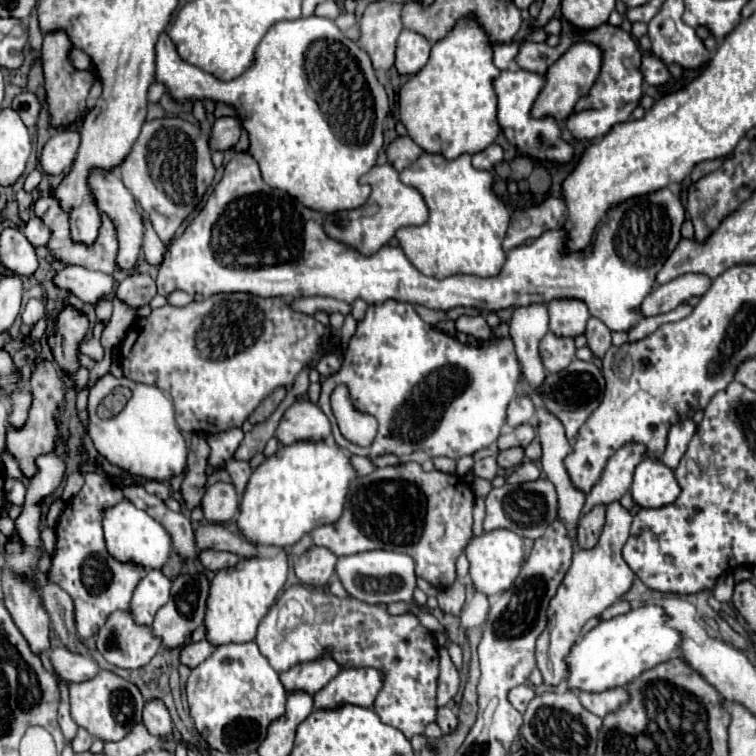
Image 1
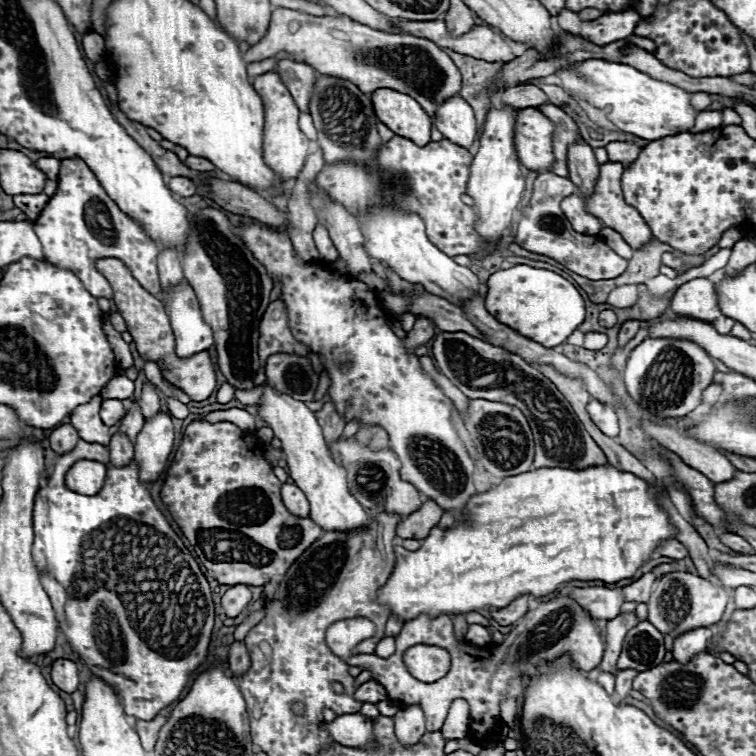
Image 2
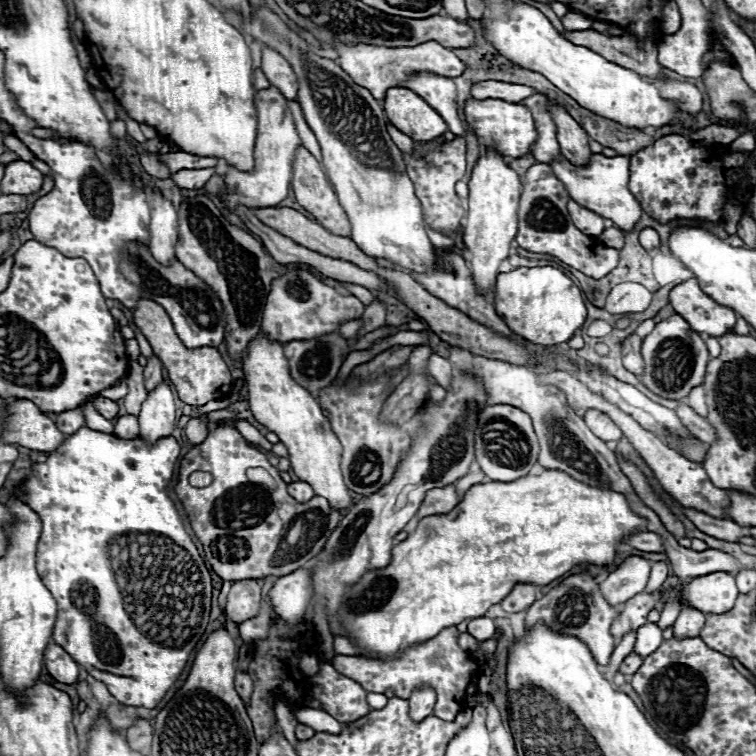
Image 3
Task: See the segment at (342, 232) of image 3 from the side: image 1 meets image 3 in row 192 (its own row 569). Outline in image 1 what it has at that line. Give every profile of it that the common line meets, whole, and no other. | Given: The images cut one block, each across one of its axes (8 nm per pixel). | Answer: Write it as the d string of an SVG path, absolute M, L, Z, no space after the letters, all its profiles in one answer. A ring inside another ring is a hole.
M312 546L302 556L296 558L294 572L296 576L310 586L326 586L334 574L338 556L322 546Z

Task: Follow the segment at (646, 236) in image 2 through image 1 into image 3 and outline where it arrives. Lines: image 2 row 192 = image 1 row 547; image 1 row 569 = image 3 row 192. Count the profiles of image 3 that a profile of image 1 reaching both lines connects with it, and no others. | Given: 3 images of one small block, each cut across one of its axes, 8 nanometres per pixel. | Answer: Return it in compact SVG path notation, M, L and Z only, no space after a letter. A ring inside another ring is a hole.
M592 154L588 166L572 166L568 160L558 158L552 162L552 170L558 176L558 180L568 188L570 198L584 208L590 208L592 212L598 212L598 216L608 218L614 222L616 228L624 232L632 232L634 226L638 224L642 216L642 208L636 202L636 198L628 190L628 156L602 156L602 154Z

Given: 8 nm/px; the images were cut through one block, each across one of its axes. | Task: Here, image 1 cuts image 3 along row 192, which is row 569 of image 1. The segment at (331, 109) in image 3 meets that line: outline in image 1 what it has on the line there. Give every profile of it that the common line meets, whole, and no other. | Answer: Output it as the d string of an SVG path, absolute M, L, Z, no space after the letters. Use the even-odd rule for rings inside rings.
M370 550L352 556L340 556L336 564L336 574L348 594L366 604L388 604L388 602L410 602L416 588L414 560L402 552L390 550Z

